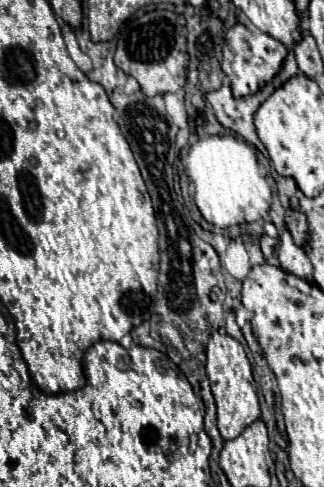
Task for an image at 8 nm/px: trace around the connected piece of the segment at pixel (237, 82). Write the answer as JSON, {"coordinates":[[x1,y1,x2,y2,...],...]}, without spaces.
{"coordinates":[[241,23,231,27,225,35,221,67,223,67,225,75,231,79,235,97,251,95,257,91,257,87,263,87,279,71,285,55,287,55,287,47,281,41,275,41,275,37,271,37,259,29,245,27]]}

